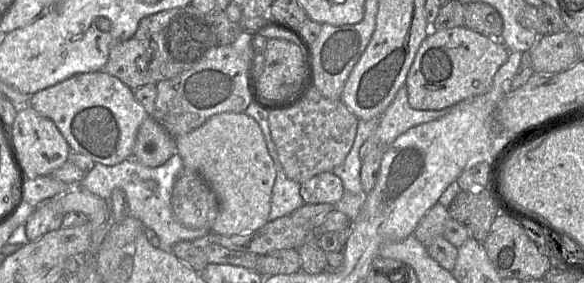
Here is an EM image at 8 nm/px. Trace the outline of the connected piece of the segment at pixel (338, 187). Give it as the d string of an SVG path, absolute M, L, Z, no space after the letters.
M323 172L302 183L300 193L306 204L336 205L342 199L345 188L339 176L333 172Z

